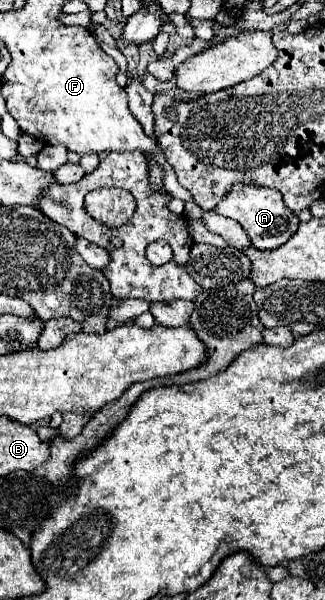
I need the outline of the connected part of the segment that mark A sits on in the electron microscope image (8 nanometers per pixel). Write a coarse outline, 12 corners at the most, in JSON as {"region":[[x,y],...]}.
{"region":[[235,186],[215,208],[257,250],[283,246],[299,218],[281,192]]}

